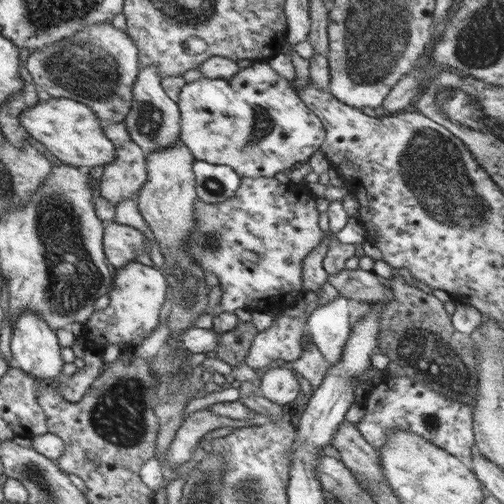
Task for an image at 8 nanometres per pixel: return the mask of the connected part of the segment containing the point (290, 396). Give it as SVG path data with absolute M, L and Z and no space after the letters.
M280 366L268 369L260 380L260 394L289 409L300 394L300 384L294 370Z

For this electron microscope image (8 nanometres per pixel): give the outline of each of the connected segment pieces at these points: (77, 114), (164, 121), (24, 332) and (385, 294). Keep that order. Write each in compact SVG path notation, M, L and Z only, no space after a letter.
M53 98L48 102L38 102L26 108L20 116L20 123L34 140L41 142L57 160L62 163L83 168L96 168L110 164L116 158L114 143L102 130L101 118L94 110L81 102L68 98Z
M146 66L138 72L137 82L133 89L134 101L130 108L130 114L124 122L130 138L140 146L144 154L156 152L164 146L172 146L178 142L181 136L180 117L181 112L177 102L171 100L162 89L160 74L156 66Z
M26 308L14 322L12 327L11 353L13 365L34 376L43 384L49 384L58 379L64 368L64 359L60 355L61 345L58 343L56 332L42 320L42 316L34 314Z
M345 268L334 276L328 276L327 280L340 291L340 296L347 299L380 302L385 305L394 298L391 288L384 286L373 271Z

